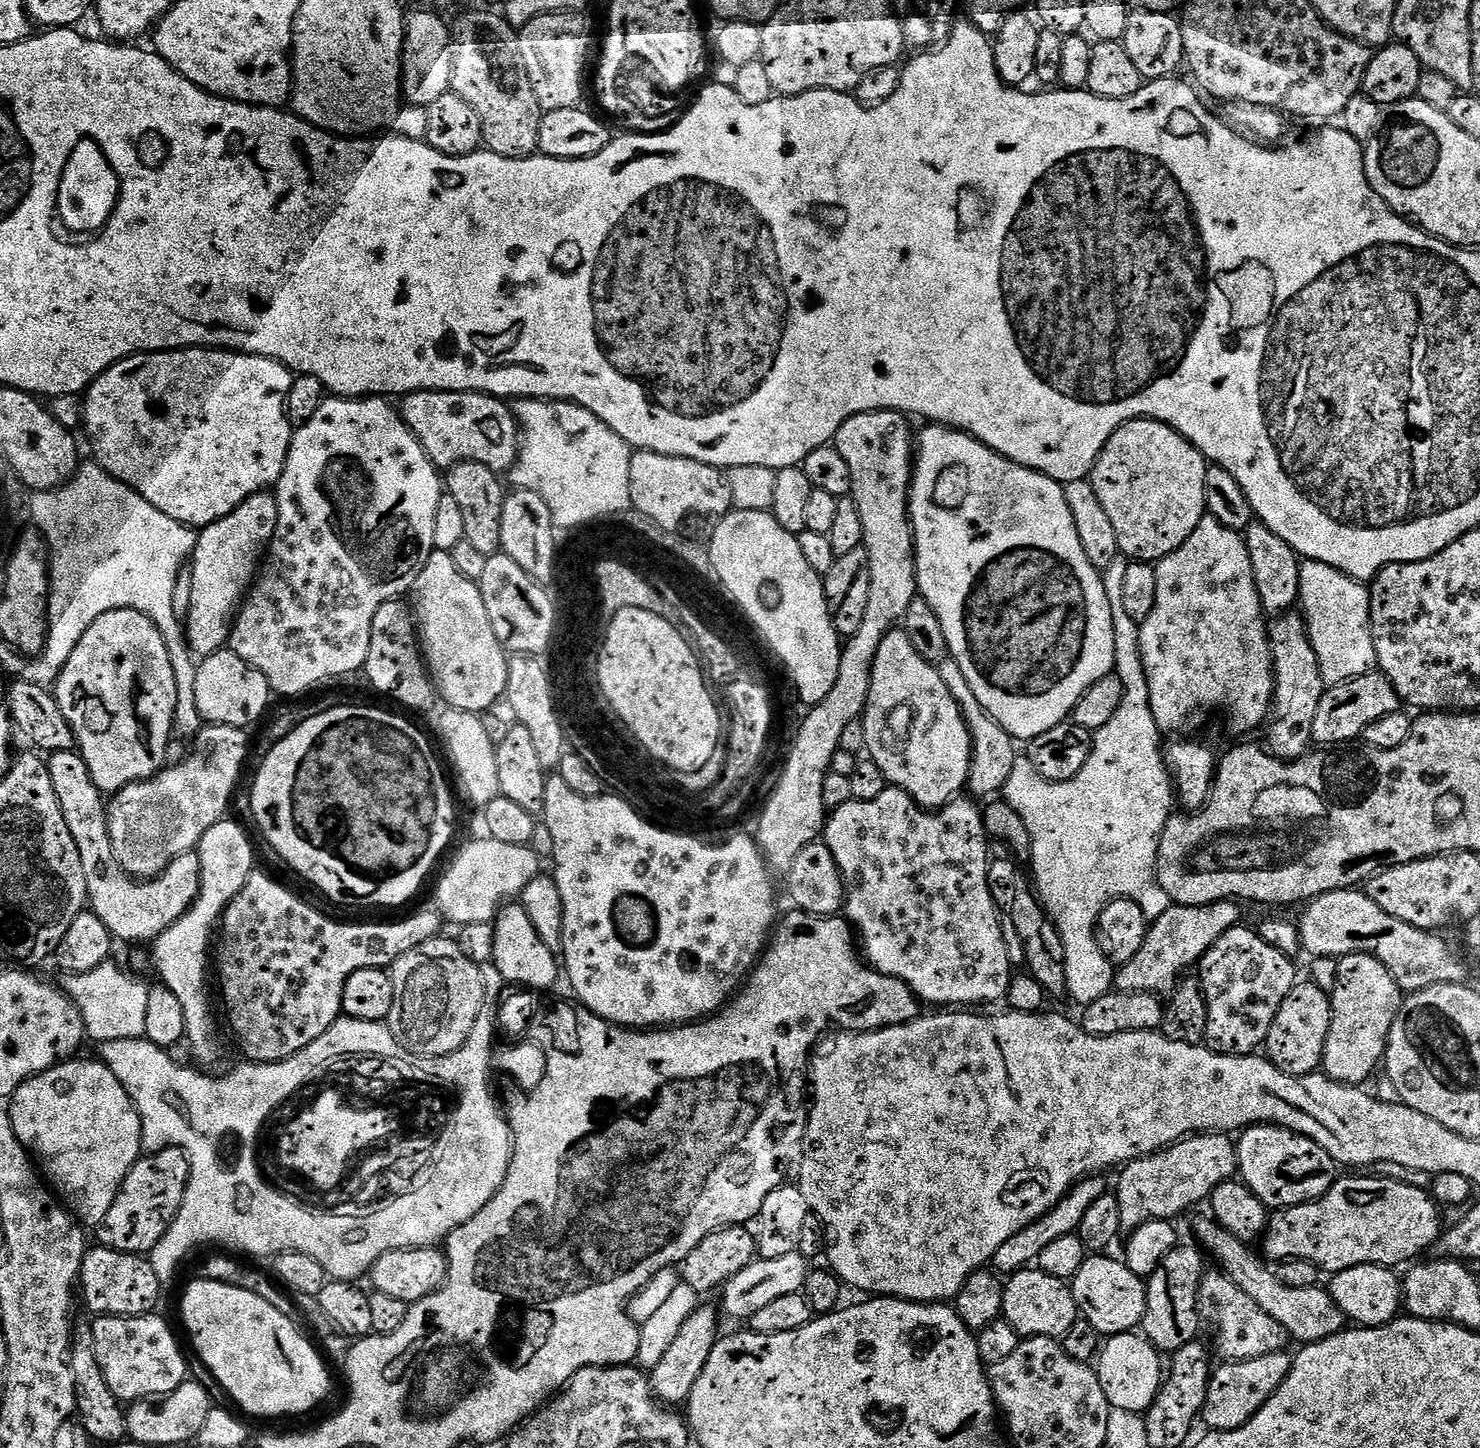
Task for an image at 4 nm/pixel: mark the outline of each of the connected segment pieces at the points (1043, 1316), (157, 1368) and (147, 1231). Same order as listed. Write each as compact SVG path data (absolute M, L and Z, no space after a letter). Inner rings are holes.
M1029 1266L1013 1272L1004 1285L1003 1319L1013 1327L1020 1338L1030 1336L1051 1336L1063 1338L1074 1326L1080 1311L1074 1300L1071 1287L1058 1277L1041 1271L1039 1267Z
M160 1314L97 1316L91 1325L98 1366L102 1366L102 1374L106 1374L110 1390L114 1390L121 1402L168 1396L189 1379L188 1360L180 1349L180 1340Z
M164 1148L161 1152L141 1155L130 1174L126 1174L126 1182L122 1182L122 1190L118 1190L118 1198L114 1198L114 1206L110 1206L106 1218L102 1218L99 1228L95 1229L94 1236L100 1239L97 1241L103 1247L135 1256L151 1254L154 1246L162 1242L166 1230L170 1230L191 1175L192 1165L182 1148Z

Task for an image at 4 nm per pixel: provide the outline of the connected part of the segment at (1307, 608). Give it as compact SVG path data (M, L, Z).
M1305 561L1302 612L1315 653L1318 654L1325 687L1344 684L1375 669L1376 651L1372 624L1369 622L1370 600L1371 589L1365 583L1353 580L1325 563Z

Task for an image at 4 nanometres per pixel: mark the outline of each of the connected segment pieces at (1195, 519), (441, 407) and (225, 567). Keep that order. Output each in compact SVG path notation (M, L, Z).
M1143 418L1132 420L1124 427L1119 428L1115 434L1108 439L1106 446L1100 451L1100 456L1096 459L1096 465L1092 467L1091 482L1094 486L1094 494L1098 494L1098 502L1102 502L1106 514L1110 517L1110 523L1114 525L1114 534L1118 534L1118 546L1121 553L1132 562L1159 562L1165 560L1174 550L1178 550L1194 534L1198 522L1206 515L1208 503L1206 502L1206 474L1210 464L1205 460L1200 451L1188 441L1185 436L1178 434L1169 424L1164 424L1160 420L1145 420Z
M409 392L403 397L401 404L404 405L399 405L400 415L437 469L447 470L455 464L473 460L497 474L504 474L508 467L509 471L517 463L518 453L522 447L522 432L513 409L509 405L507 408L504 405L507 403L503 399L483 392Z
M271 491L256 492L238 505L229 516L223 516L218 522L209 524L197 535L196 546L192 549L190 567L194 590L190 594L190 610L186 621L186 637L192 655L203 658L221 651L229 643L233 623L242 607L246 593L251 589L265 555L268 543L272 541L274 530L278 526L278 506Z

